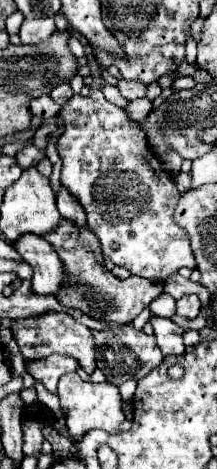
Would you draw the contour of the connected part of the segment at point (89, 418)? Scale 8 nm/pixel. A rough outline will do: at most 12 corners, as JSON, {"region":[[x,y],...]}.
{"region":[[59,380],[67,432],[119,434],[125,420],[115,384]]}

